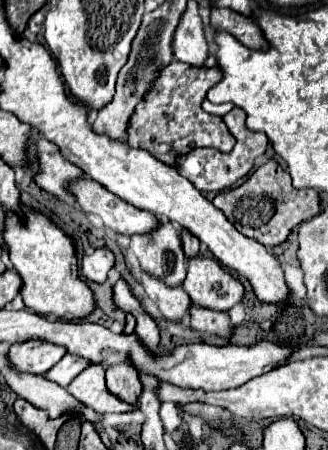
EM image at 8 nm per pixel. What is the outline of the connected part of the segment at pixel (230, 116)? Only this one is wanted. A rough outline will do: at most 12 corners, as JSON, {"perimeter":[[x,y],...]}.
{"perimeter":[[233,108],[223,121],[235,148],[195,148],[179,174],[199,192],[221,192],[249,174],[267,136]]}

